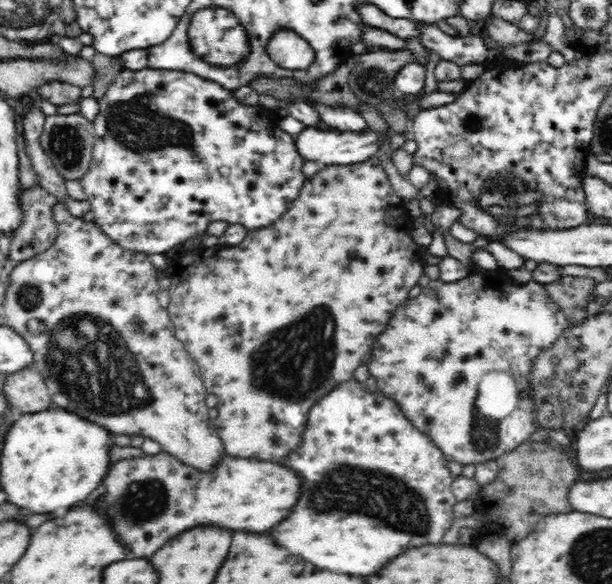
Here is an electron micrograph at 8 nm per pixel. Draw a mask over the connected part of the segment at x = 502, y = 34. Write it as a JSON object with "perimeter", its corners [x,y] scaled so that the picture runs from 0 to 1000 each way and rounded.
{"perimeter":[[[807,29],[791,48],[796,63],[825,82],[827,79],[866,74],[879,68],[879,62],[891,51],[891,41],[884,41],[874,57],[858,55],[846,43],[835,41],[820,31]]]}

